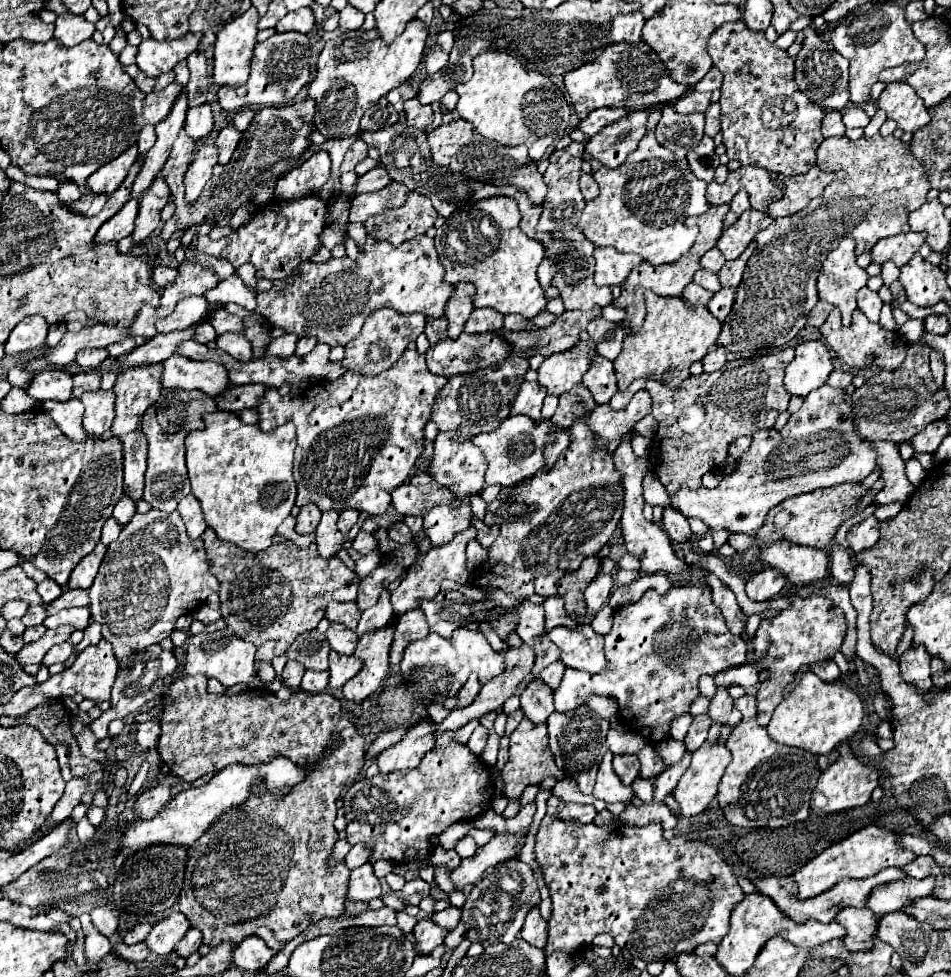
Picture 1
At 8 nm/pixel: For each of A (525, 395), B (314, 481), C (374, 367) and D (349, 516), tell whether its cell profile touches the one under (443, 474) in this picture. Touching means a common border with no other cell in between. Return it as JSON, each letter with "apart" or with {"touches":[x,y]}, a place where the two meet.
{"A":{"touches":[515,398]},"B":{"touches":[435,399]},"C":"apart","D":"apart"}

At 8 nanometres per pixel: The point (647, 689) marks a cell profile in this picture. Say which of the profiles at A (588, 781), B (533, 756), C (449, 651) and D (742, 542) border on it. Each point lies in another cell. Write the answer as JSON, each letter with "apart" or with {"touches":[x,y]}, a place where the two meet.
{"A":{"touches":[569,710]},"B":"apart","C":"apart","D":"apart"}

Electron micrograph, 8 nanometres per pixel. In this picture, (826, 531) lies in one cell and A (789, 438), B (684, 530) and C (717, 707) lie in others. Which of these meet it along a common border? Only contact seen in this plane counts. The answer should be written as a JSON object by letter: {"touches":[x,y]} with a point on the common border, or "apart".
{"A":{"touches":[798,495]},"B":"apart","C":"apart"}

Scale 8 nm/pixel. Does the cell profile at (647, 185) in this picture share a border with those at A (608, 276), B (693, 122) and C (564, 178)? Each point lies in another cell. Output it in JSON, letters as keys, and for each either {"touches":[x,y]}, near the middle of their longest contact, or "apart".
{"A":{"touches":[621,251]},"B":{"touches":[660,143]},"C":{"touches":[581,213]}}

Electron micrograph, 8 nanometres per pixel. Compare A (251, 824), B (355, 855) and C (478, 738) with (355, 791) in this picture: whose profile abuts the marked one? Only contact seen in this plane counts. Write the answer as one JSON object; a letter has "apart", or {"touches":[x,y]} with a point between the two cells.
{"A":{"touches":[348,789]},"B":{"touches":[369,845]},"C":{"touches":[472,751]}}

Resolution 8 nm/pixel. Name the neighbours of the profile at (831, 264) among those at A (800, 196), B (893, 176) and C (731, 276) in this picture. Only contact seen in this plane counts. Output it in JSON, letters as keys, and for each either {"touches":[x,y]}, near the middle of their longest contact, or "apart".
{"A":"apart","B":{"touches":[846,237]},"C":"apart"}

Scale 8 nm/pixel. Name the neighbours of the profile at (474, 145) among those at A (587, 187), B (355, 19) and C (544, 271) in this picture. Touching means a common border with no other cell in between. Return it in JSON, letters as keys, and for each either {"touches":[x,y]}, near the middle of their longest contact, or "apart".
{"A":"apart","B":"apart","C":"apart"}

